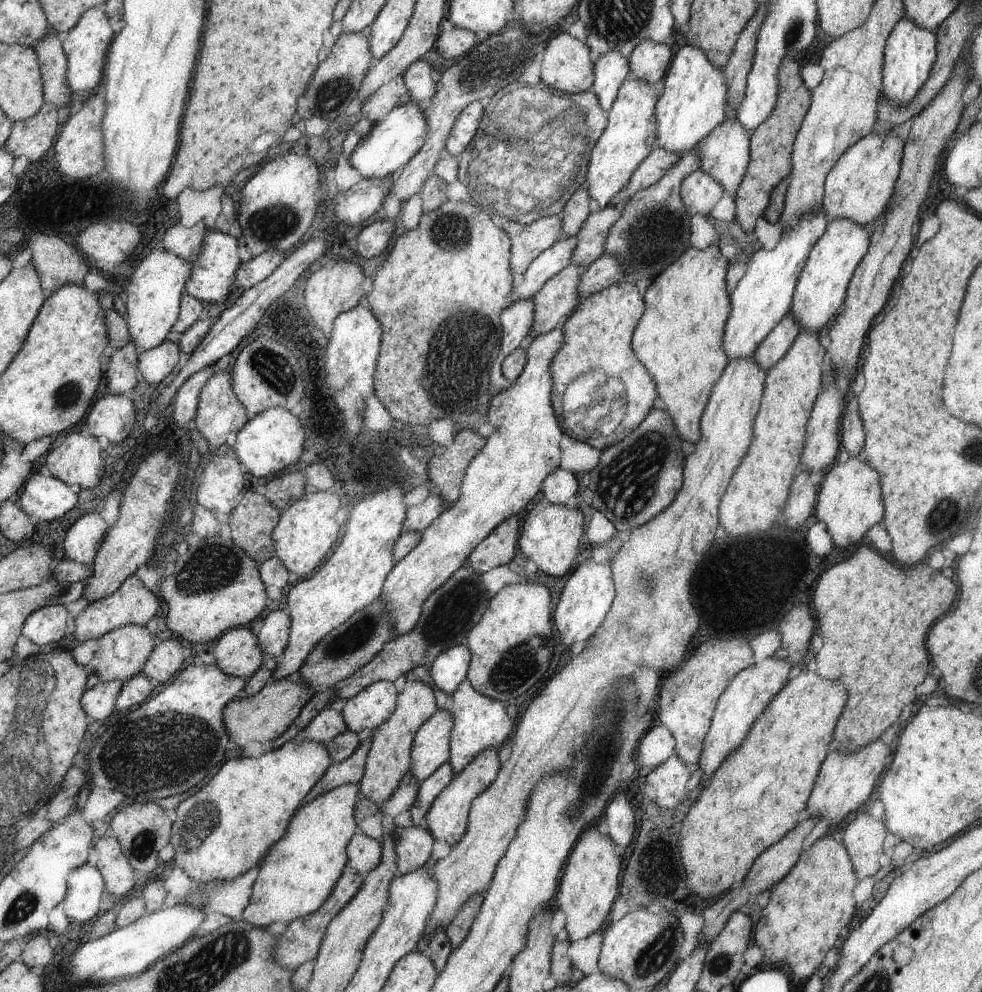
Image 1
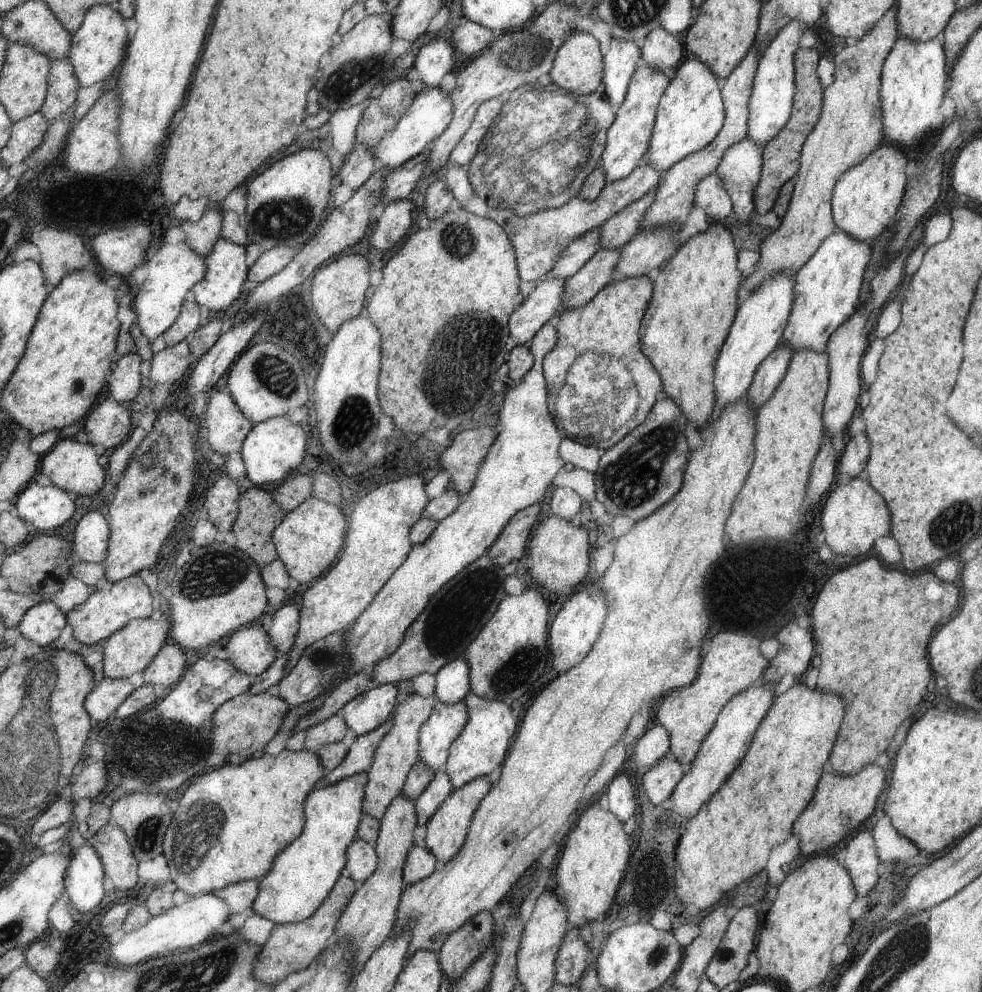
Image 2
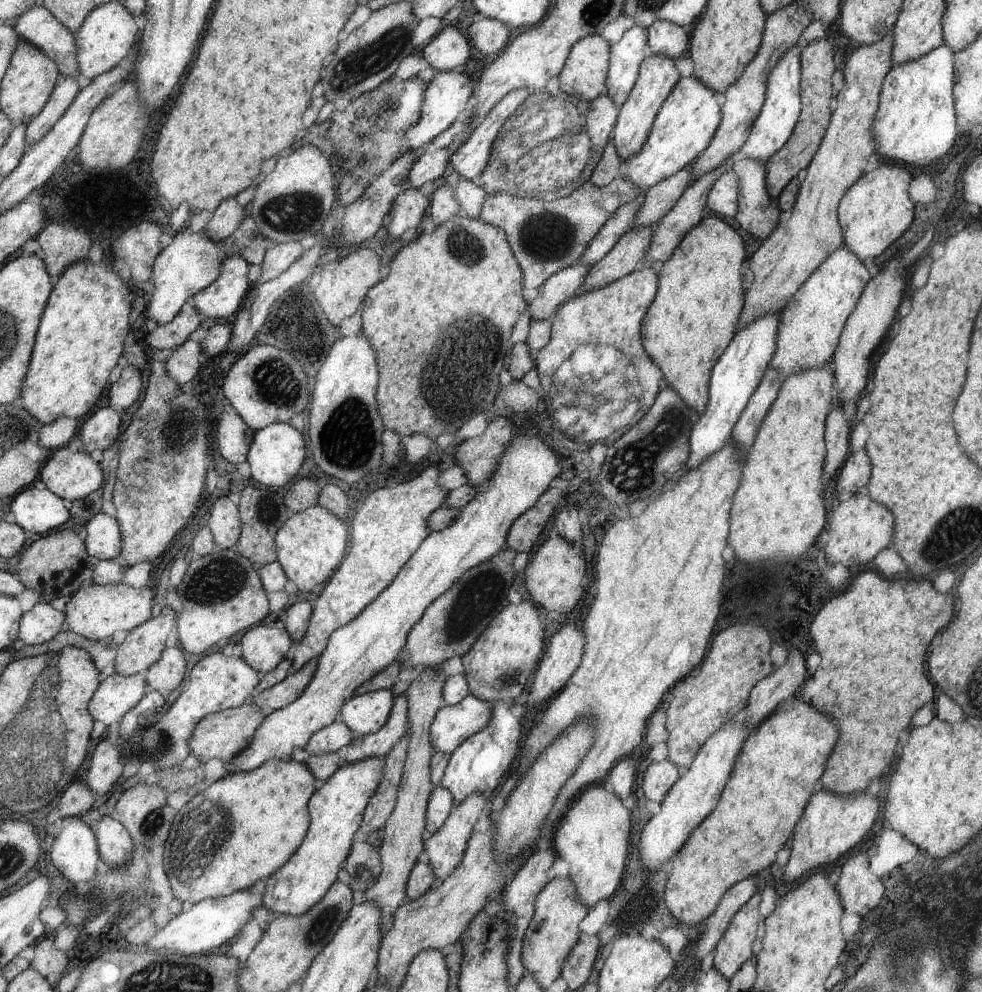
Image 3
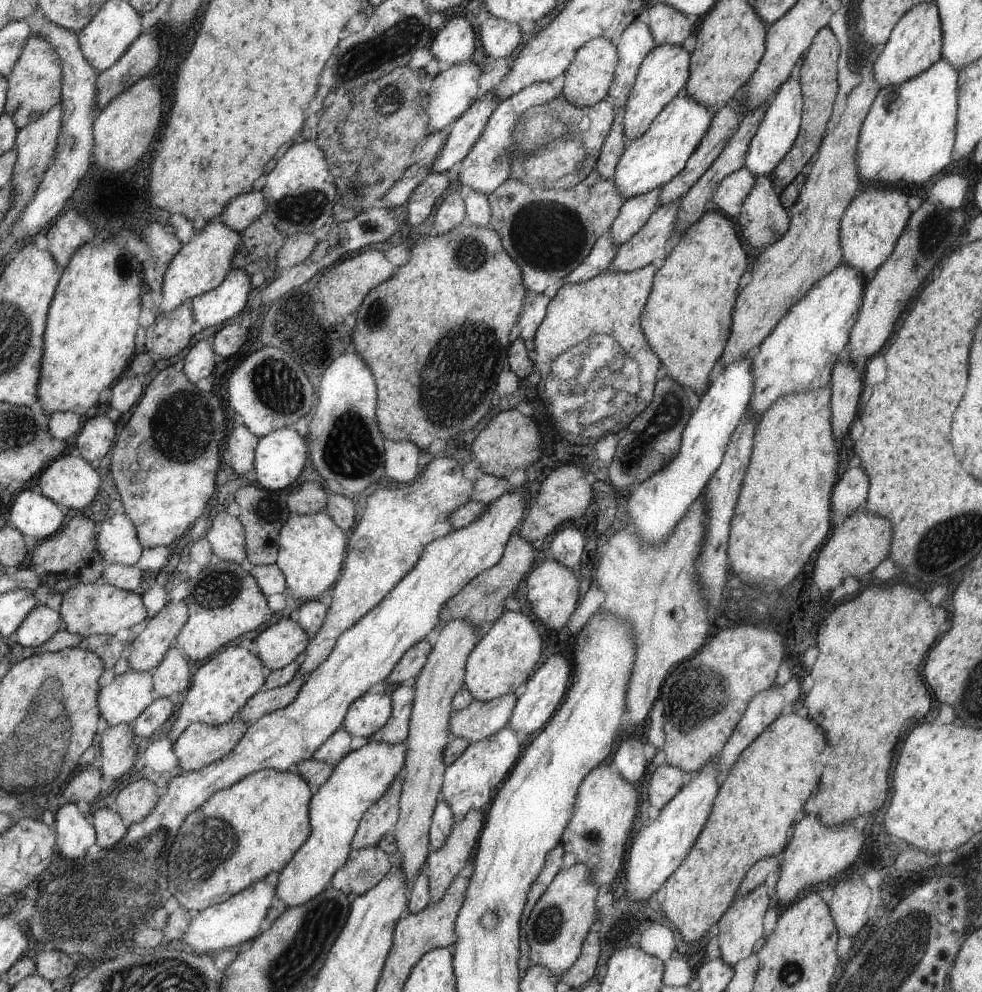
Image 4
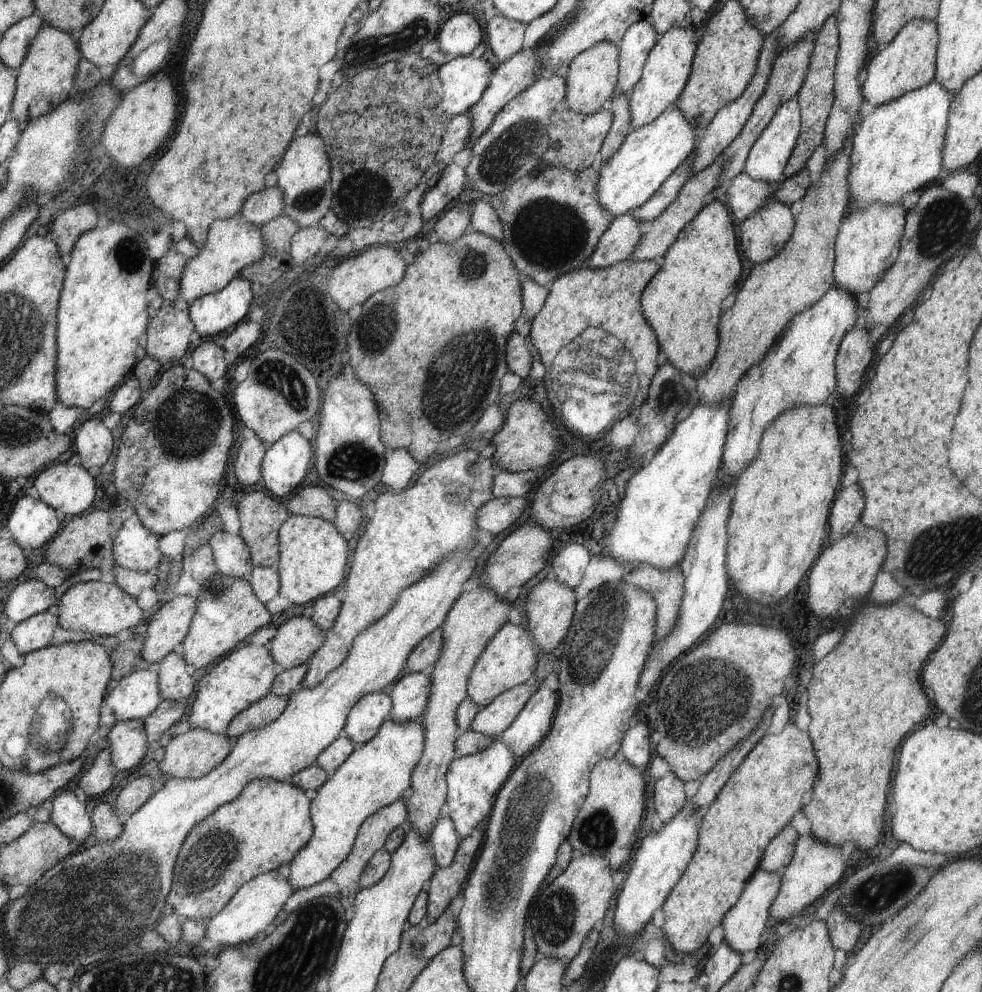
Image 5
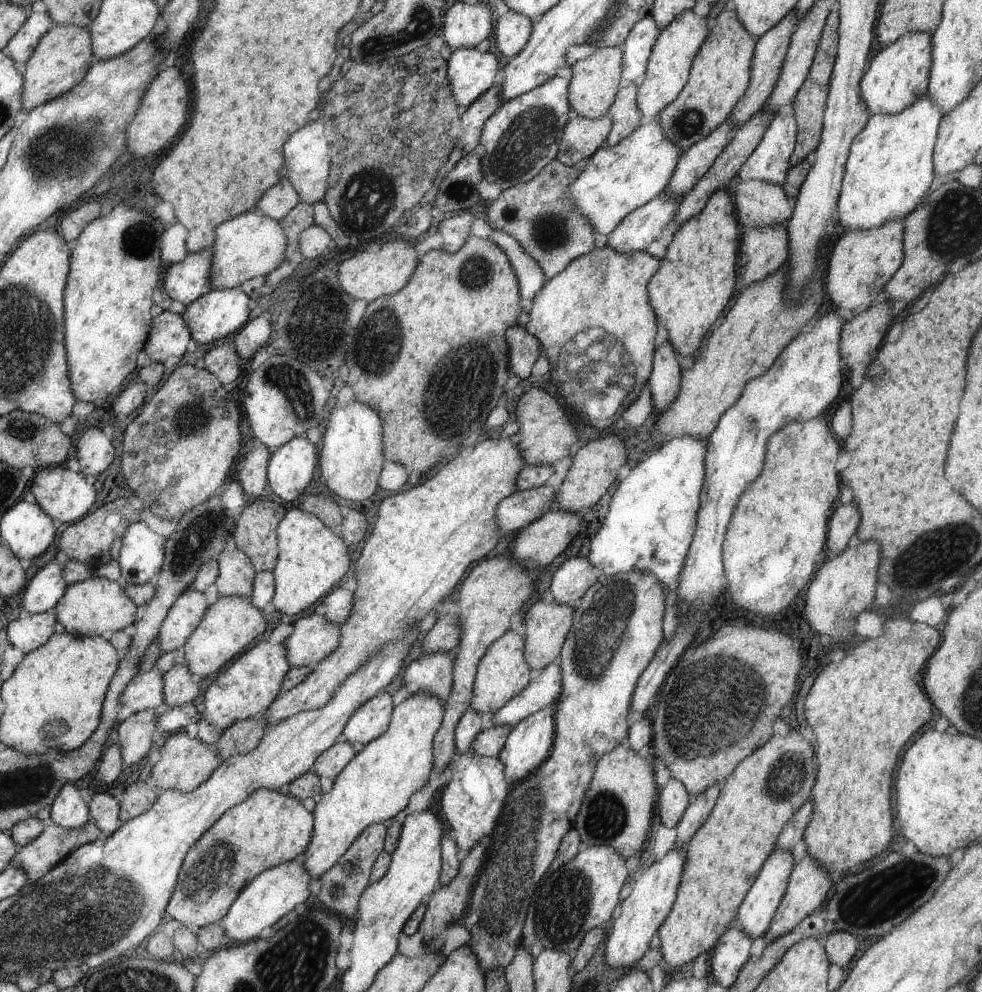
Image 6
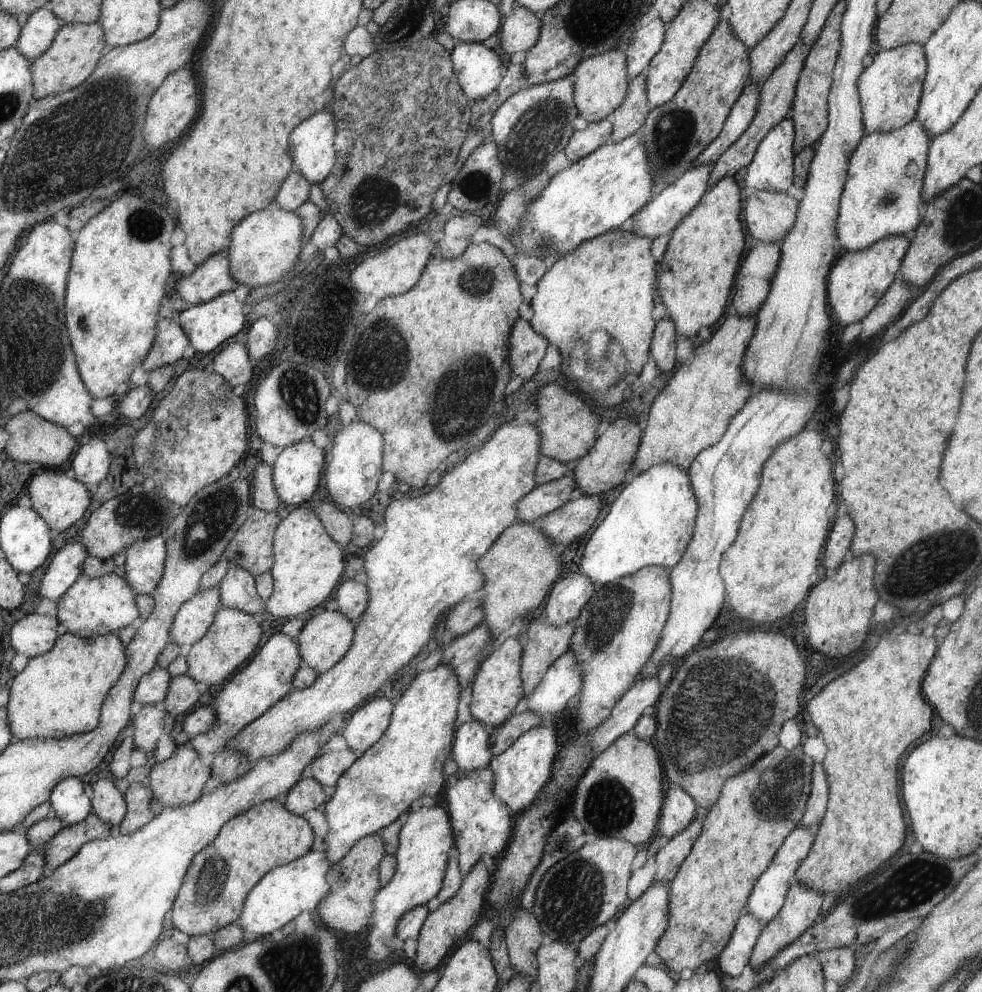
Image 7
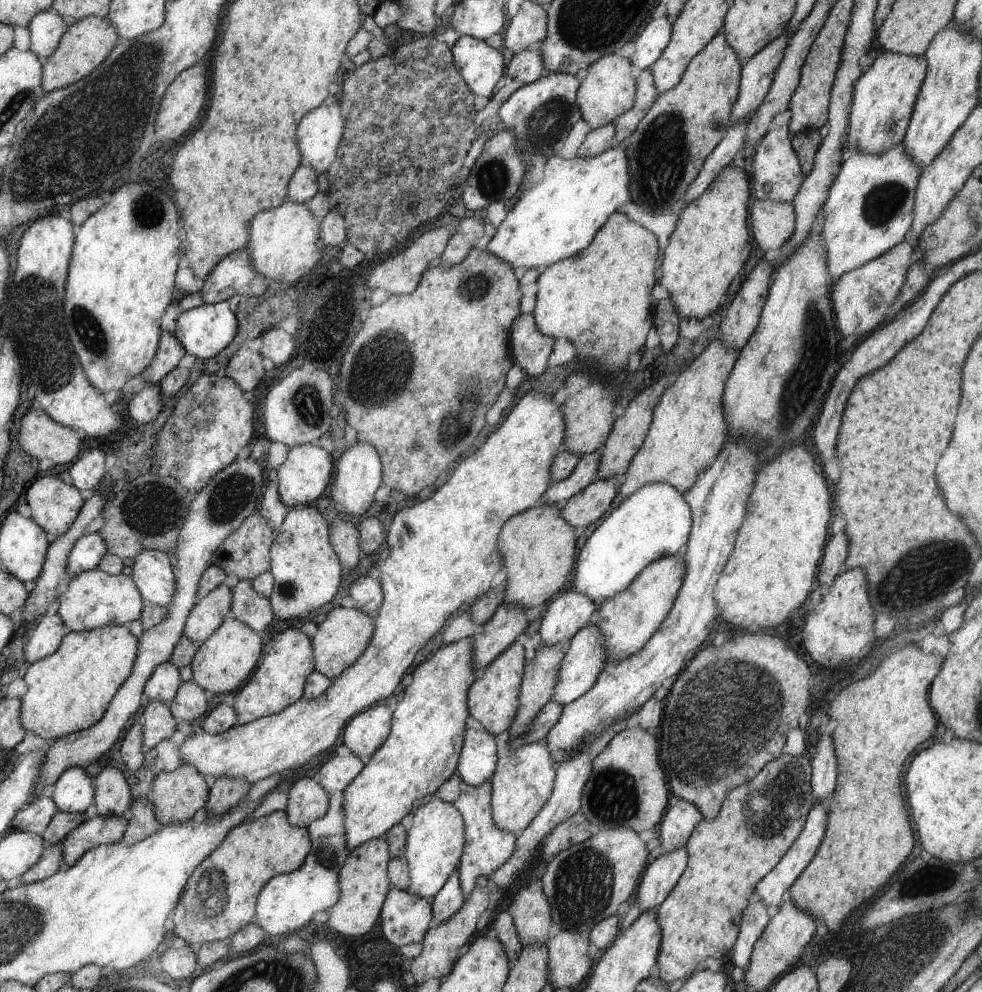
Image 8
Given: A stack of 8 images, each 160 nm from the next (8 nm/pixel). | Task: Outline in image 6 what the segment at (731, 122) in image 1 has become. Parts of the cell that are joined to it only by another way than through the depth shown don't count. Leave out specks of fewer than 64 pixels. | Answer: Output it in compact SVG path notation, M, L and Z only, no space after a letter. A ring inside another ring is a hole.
M782 222L778 226L745 230L738 254L738 276L744 288L768 278L787 262L790 242L786 225L787 222Z

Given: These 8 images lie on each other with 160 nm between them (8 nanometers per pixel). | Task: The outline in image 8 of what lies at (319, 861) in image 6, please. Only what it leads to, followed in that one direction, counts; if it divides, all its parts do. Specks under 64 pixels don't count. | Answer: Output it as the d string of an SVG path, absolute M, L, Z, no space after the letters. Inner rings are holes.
M464 637L447 645L442 645L430 658L411 672L412 683L406 688L404 697L394 710L393 732L381 748L374 754L363 771L354 778L344 793L345 839L352 850L366 841L380 839L412 810L416 800L436 792L459 767L460 754L466 736L466 692L477 680L479 673L473 664L472 637Z

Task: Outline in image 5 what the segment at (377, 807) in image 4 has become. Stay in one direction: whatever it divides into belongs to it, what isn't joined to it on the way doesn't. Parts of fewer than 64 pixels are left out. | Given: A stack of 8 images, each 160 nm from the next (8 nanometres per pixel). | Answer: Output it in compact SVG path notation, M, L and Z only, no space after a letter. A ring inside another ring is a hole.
M397 801L381 808L362 823L353 850L330 876L331 881L338 887L340 896L350 897L354 887L360 890L361 876L370 860L384 847L388 835L405 820L407 809L402 801Z

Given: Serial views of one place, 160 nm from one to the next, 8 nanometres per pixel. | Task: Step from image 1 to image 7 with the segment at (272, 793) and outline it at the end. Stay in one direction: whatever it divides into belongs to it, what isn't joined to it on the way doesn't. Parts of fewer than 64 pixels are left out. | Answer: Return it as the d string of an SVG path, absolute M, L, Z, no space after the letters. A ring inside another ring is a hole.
M314 777L300 779L285 804L267 800L230 819L217 839L194 858L173 906L173 926L193 937L234 924L242 914L249 892L266 874L310 852L314 834L303 816L309 810L325 806L330 799Z

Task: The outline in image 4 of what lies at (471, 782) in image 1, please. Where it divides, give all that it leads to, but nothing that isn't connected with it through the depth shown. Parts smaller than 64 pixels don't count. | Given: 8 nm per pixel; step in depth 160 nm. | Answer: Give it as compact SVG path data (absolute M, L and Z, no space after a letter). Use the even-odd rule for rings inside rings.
M478 811L470 812L462 822L455 823L446 844L428 856L426 872L430 905L441 902L457 878L456 874L466 866L476 842L479 842L482 826L485 826L484 816L478 814Z

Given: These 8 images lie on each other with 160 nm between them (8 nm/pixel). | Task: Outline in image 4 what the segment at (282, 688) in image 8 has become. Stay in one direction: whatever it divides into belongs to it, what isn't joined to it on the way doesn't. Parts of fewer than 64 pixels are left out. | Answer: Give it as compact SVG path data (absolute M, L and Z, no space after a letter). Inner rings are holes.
M243 647L224 648L212 660L201 666L189 686L188 695L180 701L178 716L169 727L168 736L176 740L194 723L210 726L227 723L254 695L264 688L268 668L261 658Z

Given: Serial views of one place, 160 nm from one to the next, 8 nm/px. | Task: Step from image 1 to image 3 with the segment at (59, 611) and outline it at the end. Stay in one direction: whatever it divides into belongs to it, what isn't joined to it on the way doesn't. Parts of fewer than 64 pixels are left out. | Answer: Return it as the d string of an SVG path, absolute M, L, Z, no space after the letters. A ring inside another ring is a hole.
M124 584L116 585L90 585L82 587L78 592L68 598L66 604L66 624L69 631L84 636L90 640L109 641L115 632L126 632L136 626L146 623L152 608L152 590L150 586L144 588L131 588ZM38 602L31 610L25 612L19 623L18 640L28 645L40 645L53 640L62 630L64 614L54 610L50 603Z

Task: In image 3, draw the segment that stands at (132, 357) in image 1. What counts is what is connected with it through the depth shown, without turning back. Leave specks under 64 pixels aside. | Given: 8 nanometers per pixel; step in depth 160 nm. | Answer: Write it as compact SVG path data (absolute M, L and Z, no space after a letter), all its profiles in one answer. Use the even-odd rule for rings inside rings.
M124 365L120 369L114 384L110 386L110 406L116 410L122 408L126 411L142 394L142 370L137 370L129 365Z

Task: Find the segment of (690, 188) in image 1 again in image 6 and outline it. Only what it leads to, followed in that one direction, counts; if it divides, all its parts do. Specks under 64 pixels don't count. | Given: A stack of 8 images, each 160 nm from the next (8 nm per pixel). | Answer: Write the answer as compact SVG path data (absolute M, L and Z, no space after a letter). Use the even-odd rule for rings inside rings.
M741 180L731 195L737 222L744 229L758 228L758 226L778 226L782 222L790 220L793 214L794 200L790 200L784 192L782 185L758 180Z

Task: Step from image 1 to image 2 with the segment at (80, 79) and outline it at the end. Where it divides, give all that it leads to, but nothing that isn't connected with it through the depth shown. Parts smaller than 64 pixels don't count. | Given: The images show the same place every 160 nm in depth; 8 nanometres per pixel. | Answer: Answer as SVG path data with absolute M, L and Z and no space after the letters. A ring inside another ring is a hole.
M97 5L90 8L81 27L72 35L68 59L82 87L92 86L100 80L107 79L109 74L120 66L120 62L125 60L124 50L127 50L129 44L128 30L121 13L112 6Z

